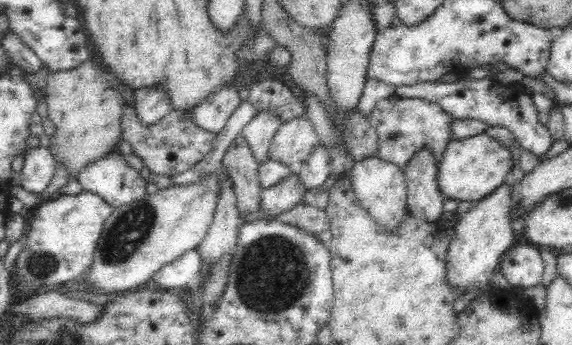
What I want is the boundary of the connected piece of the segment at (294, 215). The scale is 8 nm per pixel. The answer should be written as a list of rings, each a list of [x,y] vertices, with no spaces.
[[[304,201],[298,202],[298,204],[295,204],[287,211],[279,212],[275,218],[280,221],[286,221],[289,225],[304,228],[306,231],[310,231],[316,235],[320,234],[322,230],[331,228],[326,211],[319,210]]]

